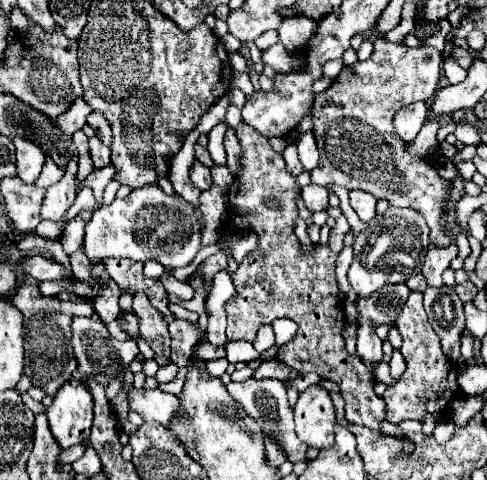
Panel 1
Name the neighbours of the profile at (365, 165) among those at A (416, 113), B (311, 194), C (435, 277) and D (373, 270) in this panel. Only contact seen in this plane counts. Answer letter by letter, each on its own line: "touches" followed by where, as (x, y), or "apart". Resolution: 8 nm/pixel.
A: touches (395, 114)
B: touches (319, 184)
C: touches (442, 244)
D: touches (425, 223)

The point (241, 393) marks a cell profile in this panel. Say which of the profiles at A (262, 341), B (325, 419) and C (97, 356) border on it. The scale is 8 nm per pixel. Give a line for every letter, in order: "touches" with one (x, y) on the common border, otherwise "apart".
A: apart
B: touches (295, 429)
C: apart

